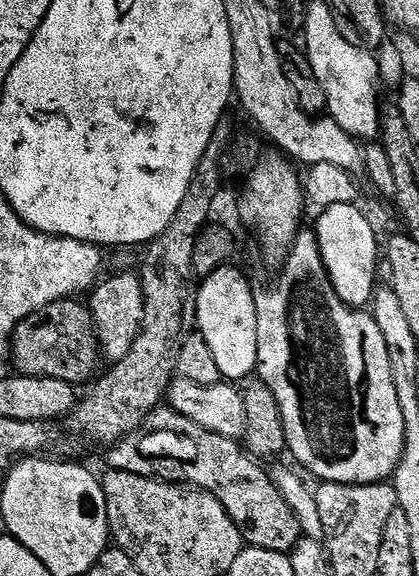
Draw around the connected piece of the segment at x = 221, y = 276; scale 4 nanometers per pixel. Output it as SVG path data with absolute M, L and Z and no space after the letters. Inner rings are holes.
M229 263L224 264L200 282L195 293L197 299L195 325L203 335L203 339L207 339L207 347L211 347L211 355L215 355L215 363L222 378L229 383L241 383L244 377L252 378L257 367L257 304L253 298L254 286L249 286L248 279L231 266Z

